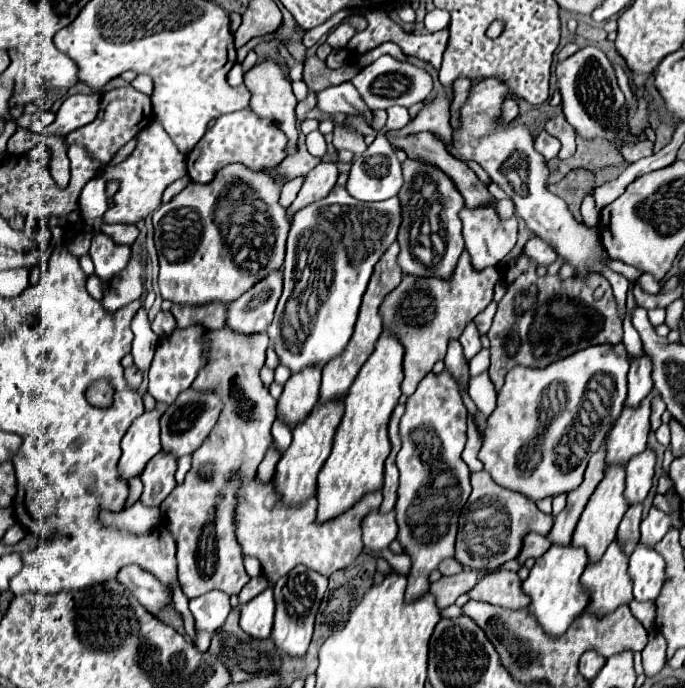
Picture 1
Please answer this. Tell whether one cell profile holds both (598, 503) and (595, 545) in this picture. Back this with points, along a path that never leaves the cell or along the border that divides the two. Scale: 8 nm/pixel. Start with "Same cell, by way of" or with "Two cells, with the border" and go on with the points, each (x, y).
Same cell, by way of (597, 524)

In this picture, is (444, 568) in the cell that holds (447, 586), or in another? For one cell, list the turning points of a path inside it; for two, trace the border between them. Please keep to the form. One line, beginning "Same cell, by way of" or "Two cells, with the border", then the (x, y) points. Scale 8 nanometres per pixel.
Two cells, with the border (443, 576), (450, 577), (450, 575), (456, 575), (456, 573), (461, 573), (462, 571), (464, 571), (465, 568)

